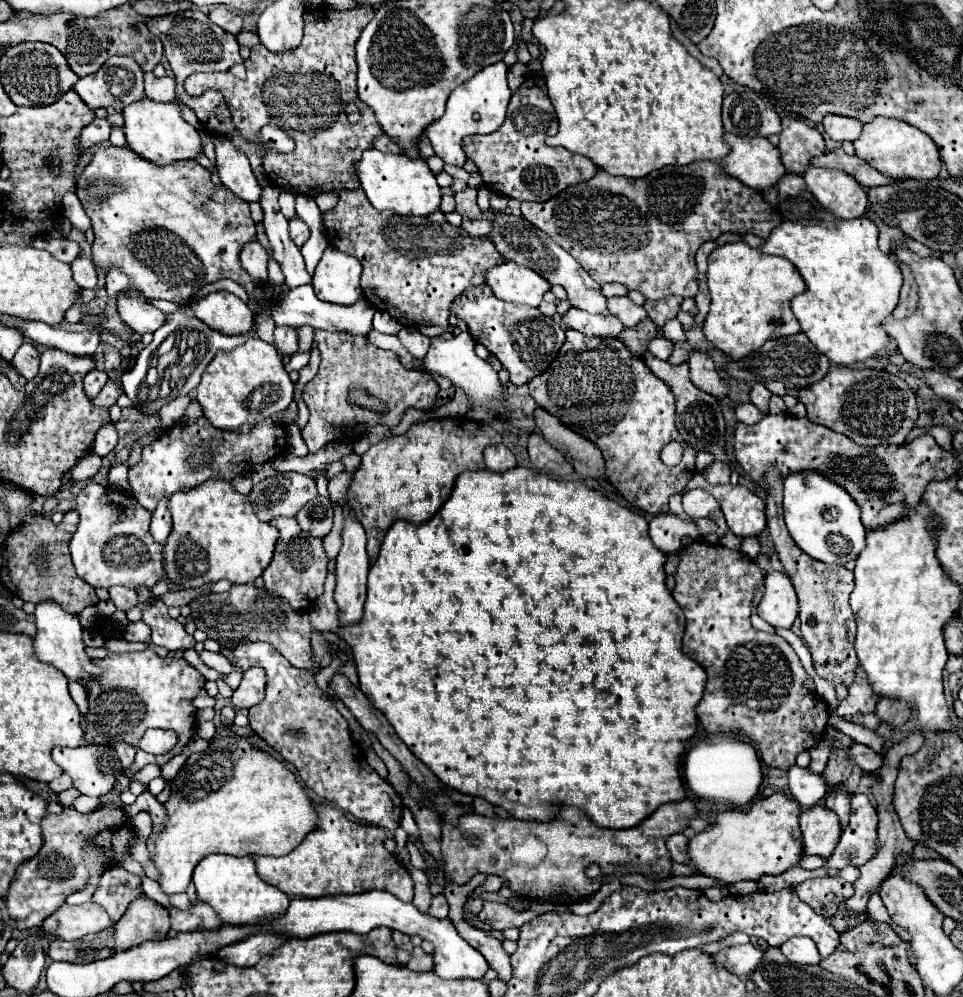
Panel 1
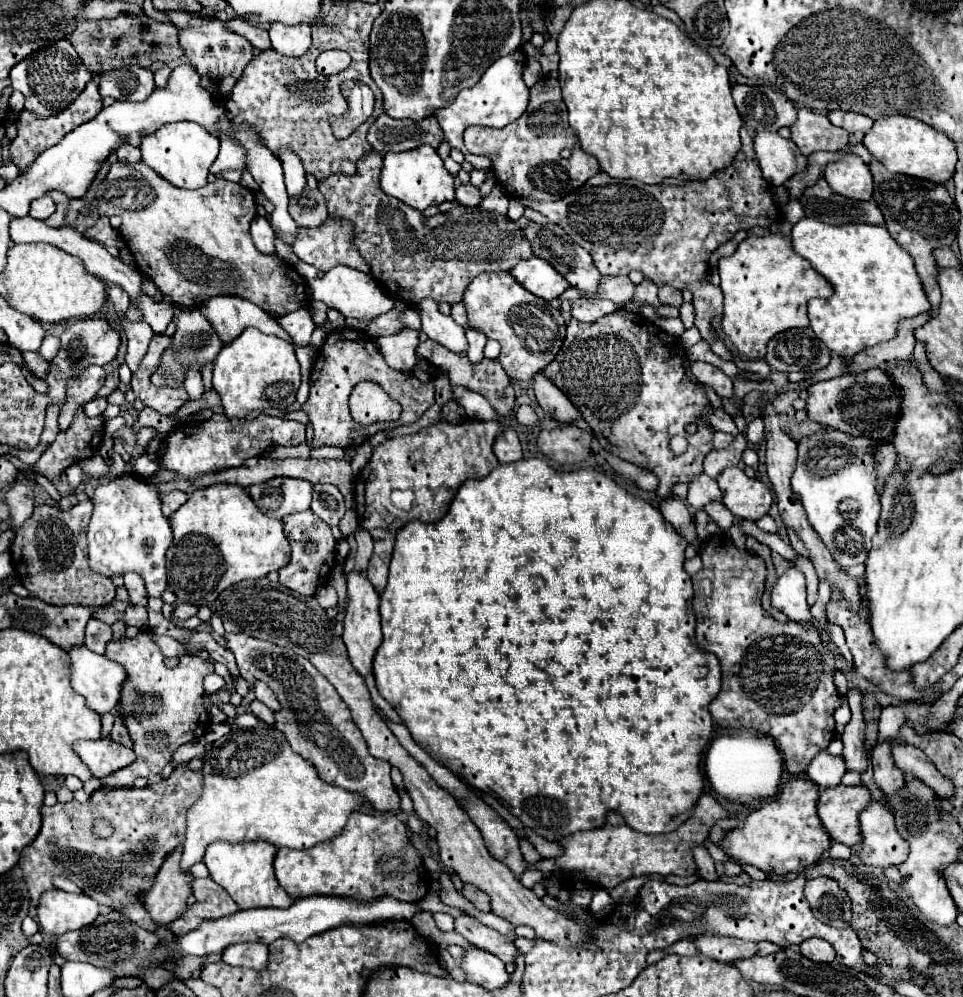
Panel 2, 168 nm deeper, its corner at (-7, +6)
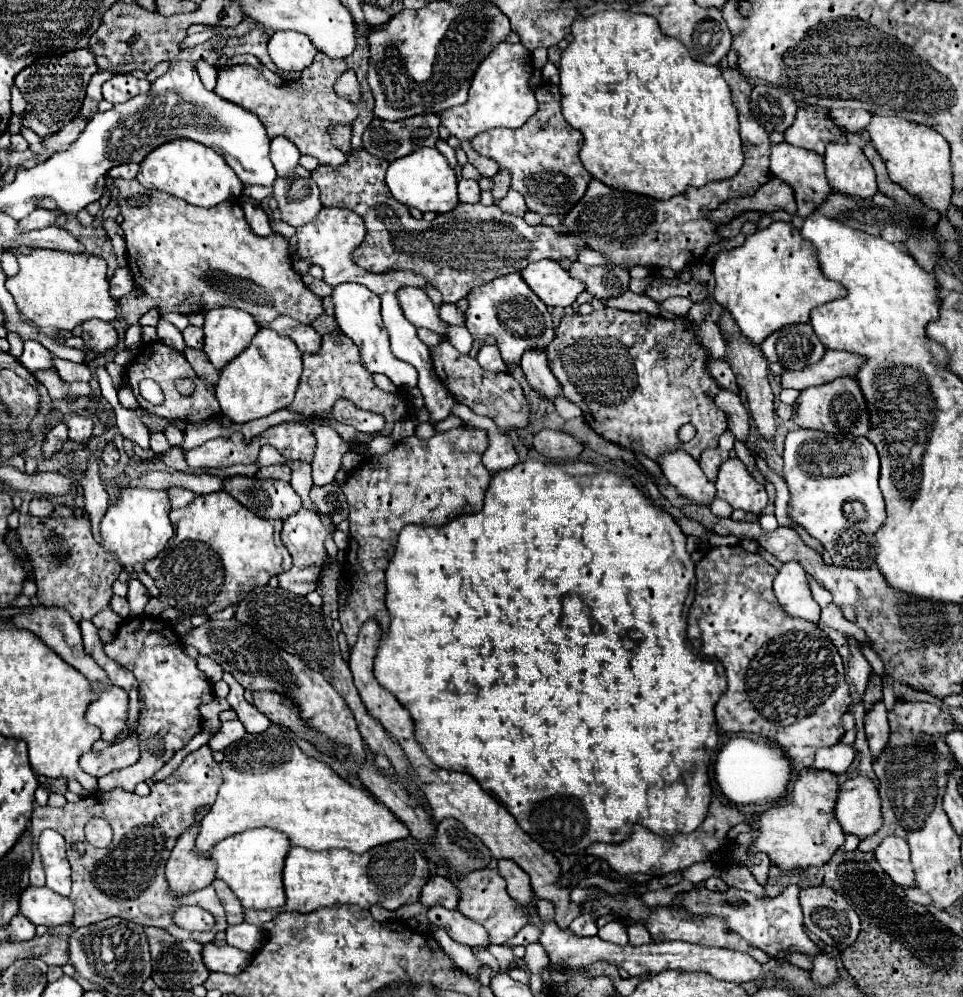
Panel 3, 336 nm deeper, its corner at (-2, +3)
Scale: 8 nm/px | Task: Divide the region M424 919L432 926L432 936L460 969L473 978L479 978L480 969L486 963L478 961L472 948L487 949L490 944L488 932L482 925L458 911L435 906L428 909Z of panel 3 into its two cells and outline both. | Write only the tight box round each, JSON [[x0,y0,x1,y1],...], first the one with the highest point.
[[424,906,490,949],[431,928,487,978]]

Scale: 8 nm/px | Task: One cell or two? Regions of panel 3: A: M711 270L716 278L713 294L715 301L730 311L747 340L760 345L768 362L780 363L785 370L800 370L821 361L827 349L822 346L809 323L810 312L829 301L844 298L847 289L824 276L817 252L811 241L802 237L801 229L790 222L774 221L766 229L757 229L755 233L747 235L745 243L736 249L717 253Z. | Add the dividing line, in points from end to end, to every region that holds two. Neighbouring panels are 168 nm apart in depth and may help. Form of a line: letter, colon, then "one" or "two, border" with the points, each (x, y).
A: two, border (808, 322), (795, 322), (777, 328), (759, 344)

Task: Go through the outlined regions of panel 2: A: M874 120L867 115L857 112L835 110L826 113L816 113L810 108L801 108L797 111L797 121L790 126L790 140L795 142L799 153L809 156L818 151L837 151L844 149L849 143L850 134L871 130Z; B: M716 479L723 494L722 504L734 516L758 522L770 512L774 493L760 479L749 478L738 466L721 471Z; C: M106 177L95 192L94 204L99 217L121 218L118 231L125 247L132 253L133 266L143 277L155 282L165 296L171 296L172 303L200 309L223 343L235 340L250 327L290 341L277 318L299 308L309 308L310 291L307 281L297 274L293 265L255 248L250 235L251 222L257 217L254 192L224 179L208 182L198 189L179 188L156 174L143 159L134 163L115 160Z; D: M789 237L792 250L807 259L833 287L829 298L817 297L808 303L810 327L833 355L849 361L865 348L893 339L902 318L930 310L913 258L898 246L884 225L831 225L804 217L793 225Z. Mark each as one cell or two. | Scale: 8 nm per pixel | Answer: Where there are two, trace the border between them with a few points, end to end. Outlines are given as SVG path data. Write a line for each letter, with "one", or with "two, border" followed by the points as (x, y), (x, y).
A: two, border (827, 114), (828, 119), (833, 124), (842, 127), (849, 134)
B: one
C: two, border (200, 308), (209, 297), (235, 294), (249, 299), (276, 318)
D: one

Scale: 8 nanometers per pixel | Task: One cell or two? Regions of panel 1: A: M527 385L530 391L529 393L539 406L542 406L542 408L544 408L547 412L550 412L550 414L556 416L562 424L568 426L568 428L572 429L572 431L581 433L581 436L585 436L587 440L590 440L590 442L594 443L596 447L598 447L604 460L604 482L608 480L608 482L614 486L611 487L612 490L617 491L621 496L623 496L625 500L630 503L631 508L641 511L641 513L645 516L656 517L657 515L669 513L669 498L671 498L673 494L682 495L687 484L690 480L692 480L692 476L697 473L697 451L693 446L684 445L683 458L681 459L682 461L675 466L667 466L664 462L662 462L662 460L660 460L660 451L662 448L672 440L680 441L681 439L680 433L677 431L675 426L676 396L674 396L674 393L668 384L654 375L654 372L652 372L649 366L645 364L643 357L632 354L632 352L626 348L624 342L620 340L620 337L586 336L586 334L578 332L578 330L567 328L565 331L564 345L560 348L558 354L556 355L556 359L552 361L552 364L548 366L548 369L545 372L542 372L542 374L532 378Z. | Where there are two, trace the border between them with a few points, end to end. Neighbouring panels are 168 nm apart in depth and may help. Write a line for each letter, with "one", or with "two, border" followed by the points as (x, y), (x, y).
A: one

